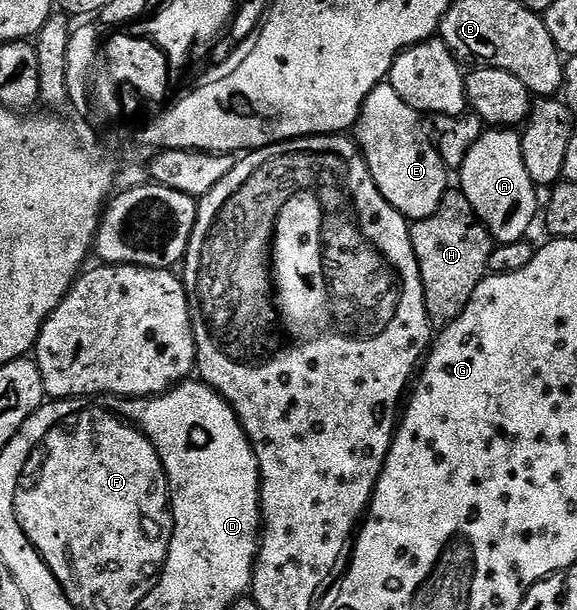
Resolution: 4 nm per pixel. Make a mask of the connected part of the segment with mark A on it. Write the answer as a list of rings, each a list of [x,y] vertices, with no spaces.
[[[488,129],[478,137],[474,149],[466,153],[466,161],[458,168],[460,175],[459,186],[464,192],[466,201],[474,209],[476,216],[483,221],[486,229],[492,234],[497,244],[519,243],[525,238],[524,235],[532,227],[532,222],[537,222],[538,207],[536,211],[536,194],[538,188],[532,182],[530,173],[526,173],[526,161],[522,161],[522,145],[520,135],[512,129]]]

